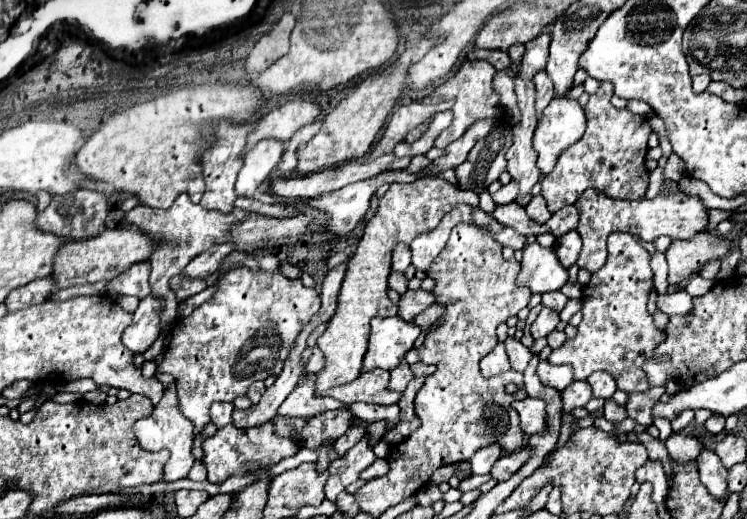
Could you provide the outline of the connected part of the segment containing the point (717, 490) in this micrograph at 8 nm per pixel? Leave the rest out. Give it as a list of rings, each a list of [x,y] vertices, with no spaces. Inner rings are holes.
[[[703,450],[703,454],[697,458],[697,462],[699,462],[701,482],[707,486],[709,494],[719,502],[727,502],[727,498],[729,498],[727,468],[719,462],[719,456],[711,450]]]

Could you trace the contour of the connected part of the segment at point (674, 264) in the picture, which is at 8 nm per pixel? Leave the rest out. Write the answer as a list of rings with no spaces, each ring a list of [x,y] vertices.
[[[699,232],[691,240],[675,240],[665,252],[669,264],[669,284],[679,284],[703,264],[727,256],[731,242],[723,236]]]

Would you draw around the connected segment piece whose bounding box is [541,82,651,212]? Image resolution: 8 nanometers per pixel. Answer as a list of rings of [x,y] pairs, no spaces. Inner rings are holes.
[[[603,82],[599,86],[599,90],[589,96],[589,104],[585,106],[585,116],[587,116],[587,130],[585,130],[585,134],[581,136],[581,140],[577,140],[573,146],[569,146],[559,156],[559,162],[555,164],[555,168],[543,178],[541,194],[547,200],[549,212],[557,212],[559,208],[563,208],[567,204],[573,204],[587,188],[601,190],[609,198],[621,198],[621,200],[637,200],[637,198],[645,196],[647,186],[649,186],[649,172],[645,168],[645,156],[647,156],[647,150],[649,150],[647,138],[651,134],[651,126],[649,126],[645,116],[625,114],[625,112],[617,110],[611,104],[611,94],[613,94],[611,92],[611,84]]]

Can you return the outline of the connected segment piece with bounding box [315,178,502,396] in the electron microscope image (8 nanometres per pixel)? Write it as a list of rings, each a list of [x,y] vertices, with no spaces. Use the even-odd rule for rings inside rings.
[[[419,178],[413,184],[391,184],[385,196],[379,200],[375,218],[365,226],[365,234],[357,246],[355,256],[347,262],[347,274],[339,292],[337,312],[327,324],[325,334],[319,338],[317,346],[325,354],[325,368],[317,374],[315,394],[321,396],[323,390],[343,386],[359,378],[357,370],[363,364],[365,338],[369,334],[369,320],[377,314],[397,314],[397,304],[387,296],[387,276],[391,272],[391,254],[397,242],[411,244],[419,234],[433,230],[441,218],[459,204],[469,204],[473,208],[475,225],[487,228],[491,233],[498,233],[502,225],[479,208],[477,194],[459,192],[443,178]]]

